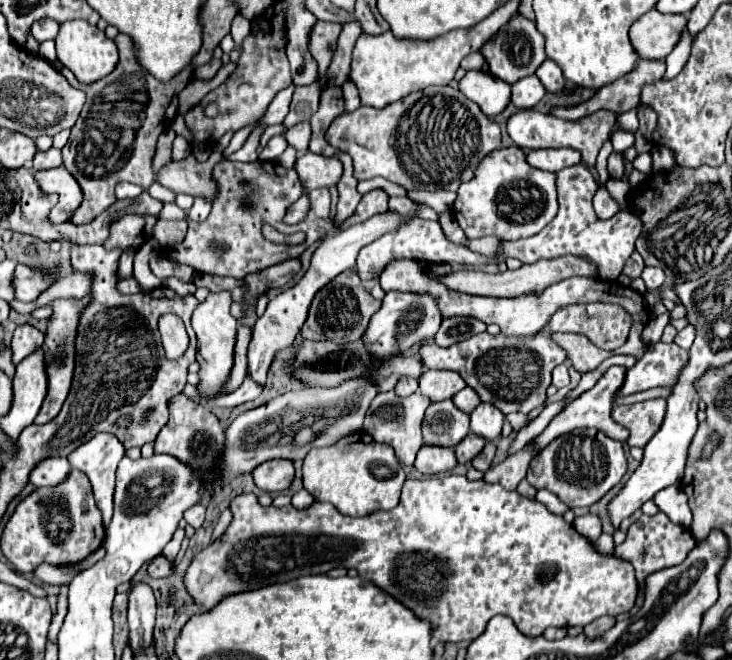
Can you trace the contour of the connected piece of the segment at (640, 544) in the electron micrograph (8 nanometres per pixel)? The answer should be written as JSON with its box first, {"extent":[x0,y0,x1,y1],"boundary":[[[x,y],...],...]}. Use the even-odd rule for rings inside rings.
{"extent":[614,511,696,607],"boundary":[[[662,511],[656,513],[656,515],[652,515],[652,517],[642,515],[638,521],[634,521],[630,525],[626,541],[614,549],[614,555],[620,557],[620,559],[630,561],[634,565],[634,569],[636,569],[636,577],[638,577],[638,583],[640,583],[640,595],[638,595],[636,607],[642,607],[646,577],[652,575],[654,571],[660,571],[660,569],[666,569],[666,567],[682,563],[686,559],[688,551],[694,547],[694,543],[696,541],[690,535],[690,531],[686,527],[682,527],[682,525],[672,523]]]}

